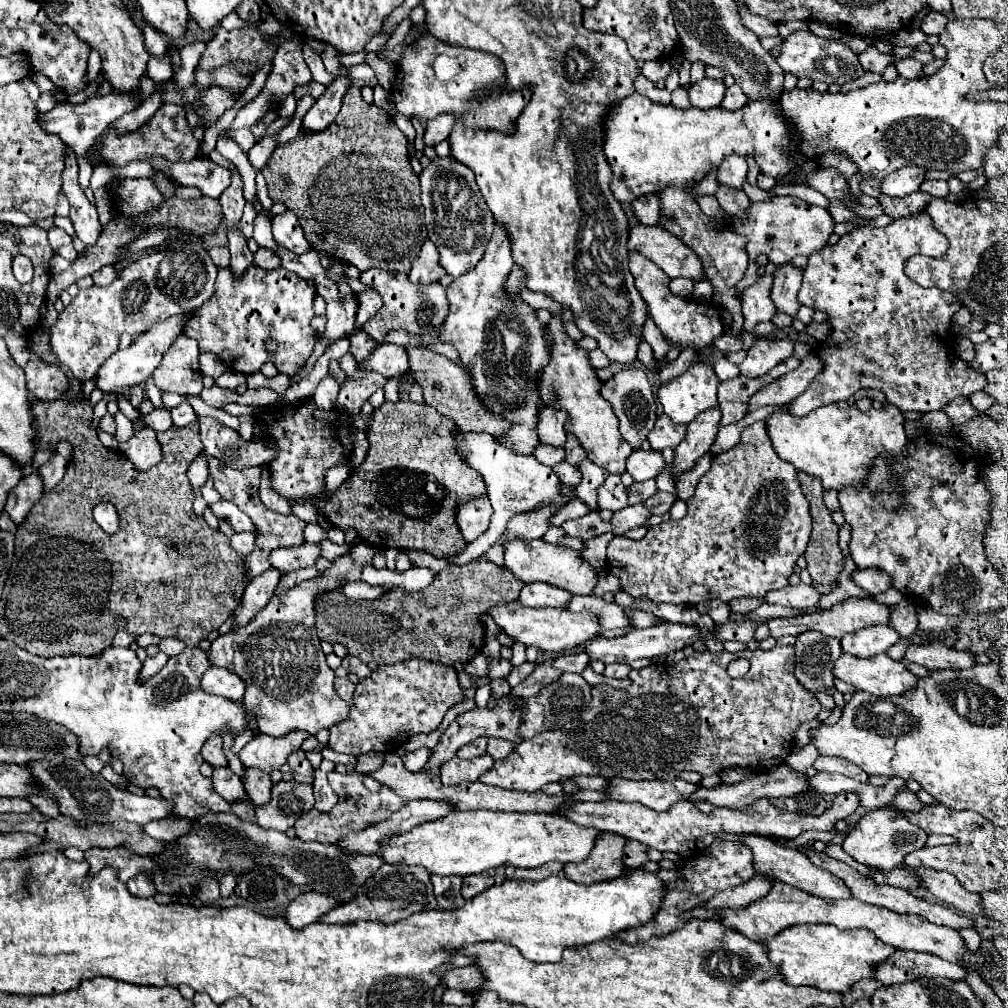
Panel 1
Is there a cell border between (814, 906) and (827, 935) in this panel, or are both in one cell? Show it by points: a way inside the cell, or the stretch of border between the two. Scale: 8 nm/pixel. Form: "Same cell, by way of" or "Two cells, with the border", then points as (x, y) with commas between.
Two cells, with the border (769, 939), (779, 934), (780, 930), (788, 928), (788, 926), (821, 923), (821, 925), (837, 926), (840, 930), (865, 928), (876, 934), (882, 942)

